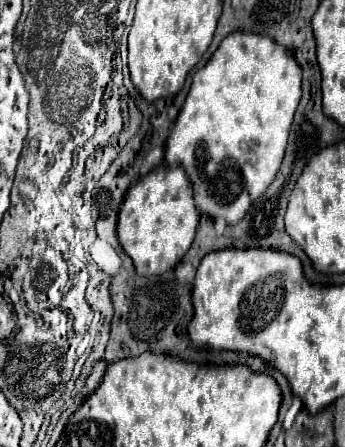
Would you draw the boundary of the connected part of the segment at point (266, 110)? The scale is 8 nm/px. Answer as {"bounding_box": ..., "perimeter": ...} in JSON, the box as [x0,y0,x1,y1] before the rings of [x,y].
{"bounding_box":[164,32,302,226],"perimeter":[[[244,32],[228,34],[208,64],[192,76],[186,102],[174,122],[174,130],[166,140],[164,160],[168,166],[178,164],[186,170],[200,214],[210,218],[224,218],[228,226],[234,226],[240,222],[240,218],[244,218],[252,202],[264,194],[268,184],[274,182],[284,158],[294,112],[302,96],[300,84],[302,68],[284,46],[276,44],[268,36]]]}

